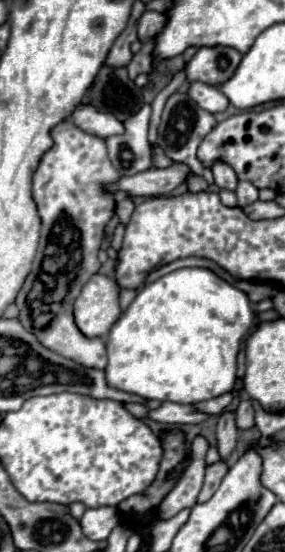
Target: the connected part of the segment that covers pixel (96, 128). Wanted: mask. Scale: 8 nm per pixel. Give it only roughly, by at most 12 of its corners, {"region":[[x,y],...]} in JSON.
{"region":[[78,104],[68,120],[102,140],[124,134],[114,114]]}

